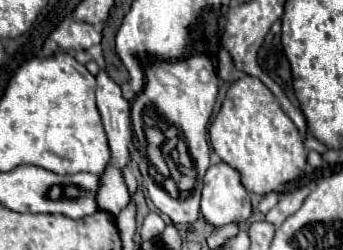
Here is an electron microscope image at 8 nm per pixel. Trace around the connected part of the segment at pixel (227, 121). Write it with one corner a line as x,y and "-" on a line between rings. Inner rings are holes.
244,75
230,85
222,107
210,125
210,143
214,153
240,173
242,185
250,193
266,195
276,191
302,177
306,167
308,151
296,125
282,111
270,89
250,75

